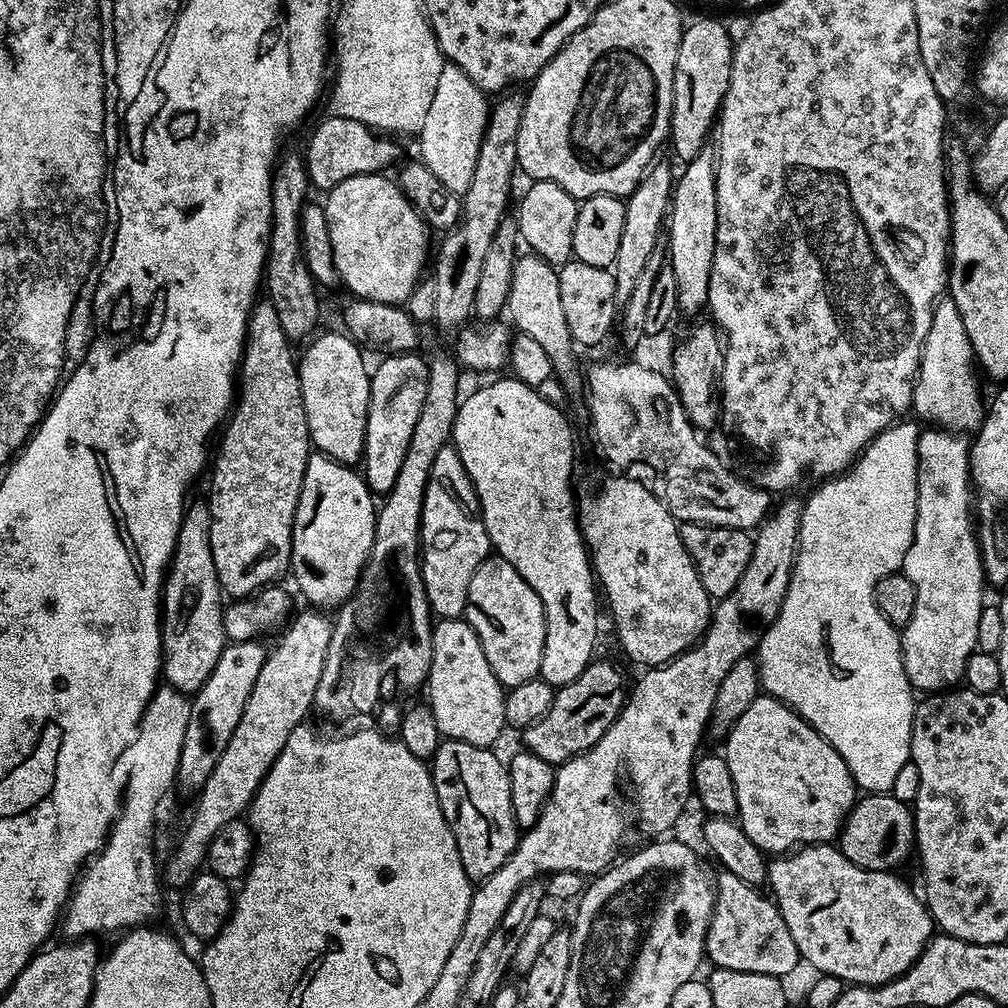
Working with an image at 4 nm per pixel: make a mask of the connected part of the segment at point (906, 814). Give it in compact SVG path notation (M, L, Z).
M891 793L861 795L840 828L838 847L844 857L871 872L893 871L915 847L915 813Z

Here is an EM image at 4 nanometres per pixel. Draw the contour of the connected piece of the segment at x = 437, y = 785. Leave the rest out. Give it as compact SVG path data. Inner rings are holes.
M441 739L436 753L430 761L430 771L434 790L438 794L438 802L442 806L442 814L454 834L454 842L458 846L458 854L462 858L462 866L466 870L469 881L483 882L510 854L516 849L518 829L514 810L510 802L510 778L505 761L495 756L492 748L470 746L466 742Z

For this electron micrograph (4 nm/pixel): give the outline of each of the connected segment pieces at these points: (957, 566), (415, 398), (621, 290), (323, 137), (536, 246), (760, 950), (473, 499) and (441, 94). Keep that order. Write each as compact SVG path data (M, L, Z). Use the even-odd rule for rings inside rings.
M928 426L921 431L918 442L918 470L916 471L916 525L912 535L912 545L910 550L906 550L904 559L903 574L910 578L910 582L916 588L916 601L914 602L914 614L910 622L902 629L900 638L900 649L904 659L904 669L906 678L912 683L913 689L920 694L940 694L945 690L952 690L963 681L966 662L977 651L976 639L978 638L978 618L980 611L986 607L984 600L984 588L986 581L984 579L984 563L980 557L980 544L976 541L974 531L974 493L972 491L972 475L970 474L970 444L963 435L955 432L949 432L939 426Z
M388 354L377 368L370 372L370 402L366 418L366 438L362 457L362 475L374 494L387 494L402 470L402 458L414 438L414 426L418 426L418 414L422 414L422 402L426 402L428 365L425 357L412 354Z
M662 160L655 161L644 173L643 179L625 201L626 219L622 228L621 241L615 254L613 272L615 274L615 300L617 305L628 303L637 286L638 278L645 269L650 254L657 251L658 236L662 234L664 221L671 203L674 187L674 171Z
M335 114L317 126L308 140L308 152L303 153L304 166L308 170L308 183L313 189L331 190L351 176L367 176L380 174L400 156L400 148L395 139L384 134L377 134L362 122L354 122L350 118L342 118Z
M532 180L520 200L520 209L514 213L514 219L521 241L529 244L531 251L540 256L547 264L559 266L573 259L574 226L578 218L580 204L575 196L562 190L558 182Z
M721 871L720 877L715 877L716 901L712 907L712 917L708 923L708 940L704 944L707 959L718 968L738 970L750 974L770 974L787 978L801 963L798 946L794 946L794 938L790 938L790 930L786 930L786 922L778 911L775 903L767 895L764 896L759 887L752 887L734 874Z
M451 444L438 450L428 475L420 514L420 545L421 574L430 609L439 619L459 619L468 604L470 578L492 547L473 483Z
M446 62L438 76L434 97L418 133L418 156L423 165L452 194L462 196L470 186L474 166L477 165L478 150L488 124L489 111L487 95L470 82L469 76L460 67Z

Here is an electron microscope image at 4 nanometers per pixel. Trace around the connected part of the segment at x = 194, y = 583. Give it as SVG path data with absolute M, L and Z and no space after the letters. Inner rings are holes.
M203 499L184 509L184 520L178 530L172 560L162 585L160 606L160 654L162 676L171 688L185 694L194 694L218 666L226 646L224 634L225 597L216 577L214 558L210 550L208 524L212 516Z

